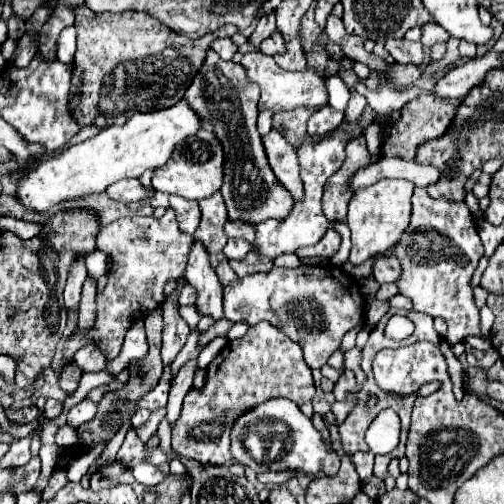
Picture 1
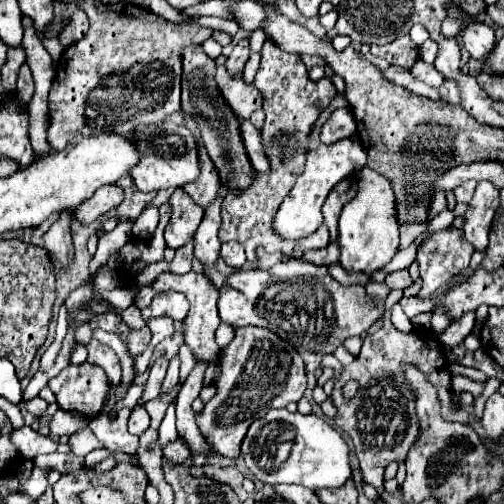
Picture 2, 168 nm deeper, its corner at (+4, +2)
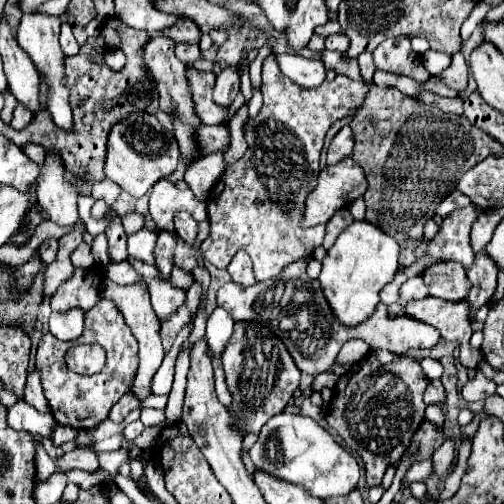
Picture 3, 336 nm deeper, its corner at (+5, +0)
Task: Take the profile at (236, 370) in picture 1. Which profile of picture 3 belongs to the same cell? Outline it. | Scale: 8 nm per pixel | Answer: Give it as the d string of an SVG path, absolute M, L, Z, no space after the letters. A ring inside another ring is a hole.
M234 323L234 333L222 353L222 365L228 379L228 389L234 397L230 415L234 419L240 417L250 433L260 433L262 425L288 405L292 393L300 385L300 369L292 361L284 343L266 327L260 327L260 323Z

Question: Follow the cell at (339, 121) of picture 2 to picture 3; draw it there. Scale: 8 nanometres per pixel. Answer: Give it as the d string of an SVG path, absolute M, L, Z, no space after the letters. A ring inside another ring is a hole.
M346 125L346 127L342 127L338 131L338 135L330 143L330 149L328 149L328 165L336 165L342 159L350 157L352 155L352 149L354 149L354 139L352 139L350 127Z

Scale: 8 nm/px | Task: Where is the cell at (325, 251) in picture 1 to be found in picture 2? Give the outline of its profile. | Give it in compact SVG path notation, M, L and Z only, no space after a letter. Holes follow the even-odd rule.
M265 41L261 49L261 67L255 75L257 87L261 89L265 97L263 111L267 115L263 125L263 141L265 141L265 153L269 153L269 161L273 161L273 173L261 173L257 175L257 181L245 191L245 193L227 193L221 203L221 229L219 237L221 243L225 241L239 241L245 247L247 261L255 261L255 249L263 247L267 253L281 251L289 257L299 259L303 251L307 249L321 249L329 245L329 231L325 225L319 227L319 233L313 233L311 237L305 237L301 241L285 241L269 229L273 209L277 209L287 195L287 191L293 187L293 181L301 175L305 153L307 153L307 135L317 121L319 113L329 105L329 101L335 97L335 87L331 79L323 77L319 81L311 81L307 75L307 67L297 53L287 53L279 49L273 41Z

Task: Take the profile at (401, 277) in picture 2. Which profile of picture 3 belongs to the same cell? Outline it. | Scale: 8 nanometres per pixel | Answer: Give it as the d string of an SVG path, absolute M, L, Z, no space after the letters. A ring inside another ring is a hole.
M414 277L414 279L408 279L404 283L404 287L400 289L400 301L414 301L414 299L424 299L428 297L428 289L422 281L422 277Z

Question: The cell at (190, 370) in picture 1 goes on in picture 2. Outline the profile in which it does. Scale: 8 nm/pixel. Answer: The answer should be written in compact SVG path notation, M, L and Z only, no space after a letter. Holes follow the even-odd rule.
M179 435L175 441L169 441L169 443L163 447L163 455L165 455L167 459L171 459L173 463L181 463L181 461L185 461L185 459L191 455L191 451L187 449L185 439Z

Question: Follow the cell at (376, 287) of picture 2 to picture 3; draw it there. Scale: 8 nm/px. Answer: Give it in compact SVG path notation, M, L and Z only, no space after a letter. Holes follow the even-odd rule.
M470 203L468 207L462 207L462 209L452 211L452 215L448 215L448 217L442 221L440 231L434 235L434 239L432 239L430 245L426 247L424 255L418 257L416 263L408 265L404 271L398 271L396 277L392 279L392 283L388 283L388 287L384 287L384 291L380 291L380 301L382 301L384 305L392 305L392 303L396 303L396 301L400 299L400 285L402 285L406 279L410 279L410 277L422 275L422 273L424 273L428 267L432 267L434 263L456 261L456 263L460 263L462 267L468 269L468 267L474 263L474 251L472 251L472 247L470 247L470 229L472 229L472 223L476 221L478 213L480 213L480 209L478 209L476 205L472 205L472 203Z

